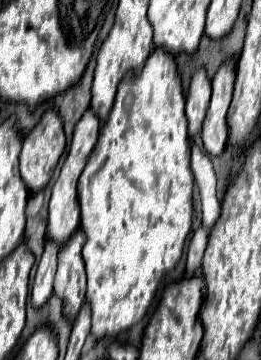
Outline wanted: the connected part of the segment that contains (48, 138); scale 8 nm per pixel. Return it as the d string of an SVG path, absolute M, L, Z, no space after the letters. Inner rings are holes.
M48 110L38 126L24 138L20 154L20 174L30 192L40 192L50 182L64 146L62 118L54 110Z

